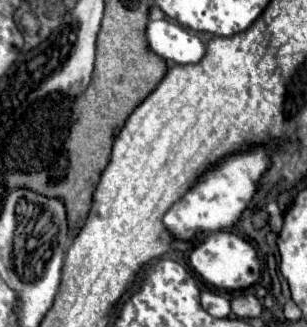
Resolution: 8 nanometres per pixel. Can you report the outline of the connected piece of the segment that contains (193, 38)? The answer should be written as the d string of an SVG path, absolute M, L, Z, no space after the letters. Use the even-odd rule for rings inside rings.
M167 19L149 21L147 39L157 55L175 63L197 63L205 55L205 45L197 35Z

